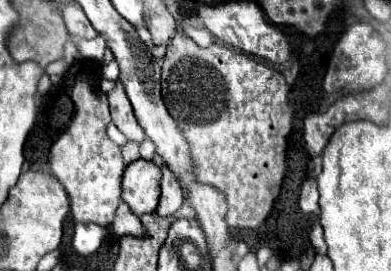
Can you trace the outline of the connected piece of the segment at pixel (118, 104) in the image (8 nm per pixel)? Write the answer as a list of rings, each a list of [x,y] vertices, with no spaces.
[[[116,83],[116,89],[108,95],[110,101],[110,113],[112,113],[112,121],[116,123],[116,127],[124,133],[124,137],[128,141],[136,141],[142,143],[146,139],[144,129],[138,125],[138,119],[134,115],[134,109],[130,105],[130,99],[122,87],[122,83]]]

